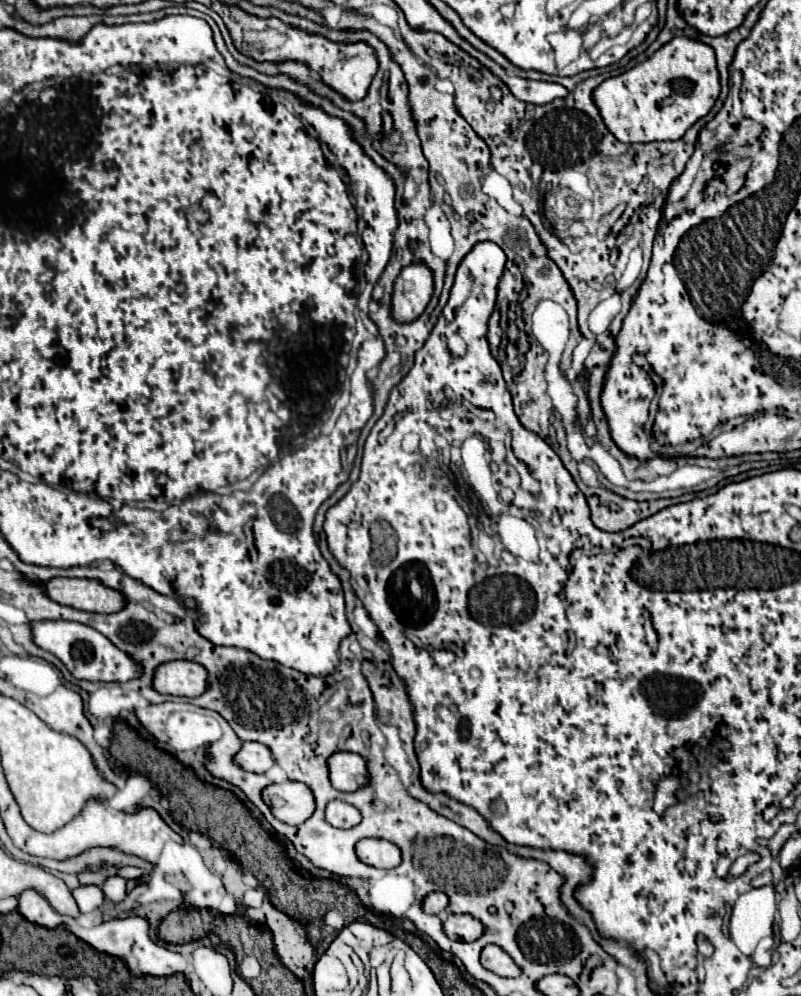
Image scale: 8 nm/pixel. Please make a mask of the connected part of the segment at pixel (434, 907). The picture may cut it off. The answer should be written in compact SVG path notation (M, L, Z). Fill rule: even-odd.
M440 891L430 893L430 895L426 897L424 905L422 905L422 909L424 909L426 913L434 913L434 915L444 913L446 907L448 907L448 895L446 895L446 893L440 893Z

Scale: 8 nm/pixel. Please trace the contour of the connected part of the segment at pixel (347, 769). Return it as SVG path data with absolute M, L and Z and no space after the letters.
M334 753L328 759L330 781L338 791L358 791L370 783L370 773L366 771L366 759L356 753Z

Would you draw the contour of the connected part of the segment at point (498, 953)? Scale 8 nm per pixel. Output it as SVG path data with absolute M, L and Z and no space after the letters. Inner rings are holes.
M498 945L484 947L482 955L480 955L480 961L488 971L492 971L492 973L496 973L500 977L518 977L518 975L522 975L522 969Z

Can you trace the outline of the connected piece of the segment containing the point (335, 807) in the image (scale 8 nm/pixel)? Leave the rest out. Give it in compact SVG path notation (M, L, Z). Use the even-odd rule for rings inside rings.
M330 801L326 807L326 821L338 829L356 827L362 821L360 811L344 801Z

